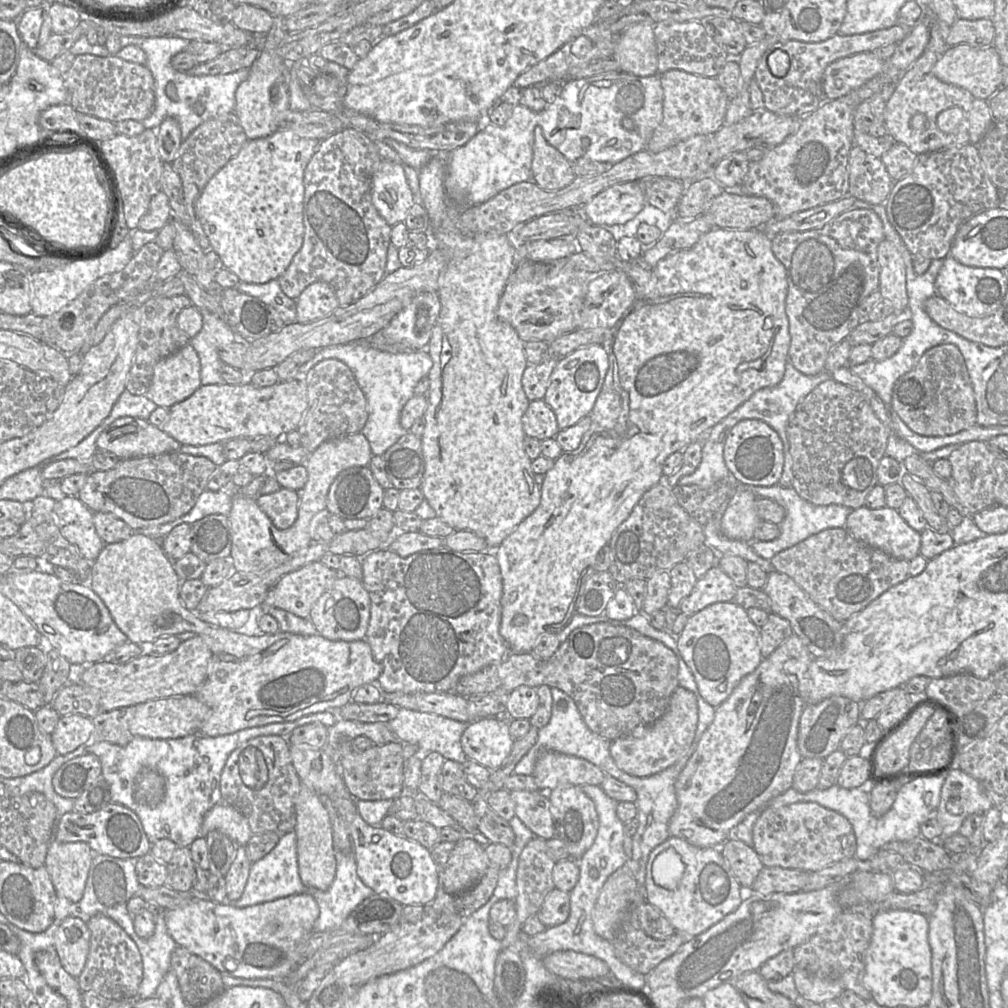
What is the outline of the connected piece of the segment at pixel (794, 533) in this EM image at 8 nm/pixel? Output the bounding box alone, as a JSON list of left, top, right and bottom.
[744,484,853,560]

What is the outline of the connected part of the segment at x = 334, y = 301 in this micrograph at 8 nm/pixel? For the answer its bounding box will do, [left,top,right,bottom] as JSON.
[296,281,340,323]

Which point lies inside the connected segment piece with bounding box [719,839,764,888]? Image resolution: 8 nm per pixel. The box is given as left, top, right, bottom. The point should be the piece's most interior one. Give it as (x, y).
(745, 864)

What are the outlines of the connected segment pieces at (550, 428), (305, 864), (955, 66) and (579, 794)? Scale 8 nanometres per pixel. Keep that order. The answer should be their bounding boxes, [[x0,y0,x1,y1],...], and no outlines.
[[522,399,561,441],[293,784,336,891],[933,44,1003,100],[547,785,599,860]]

